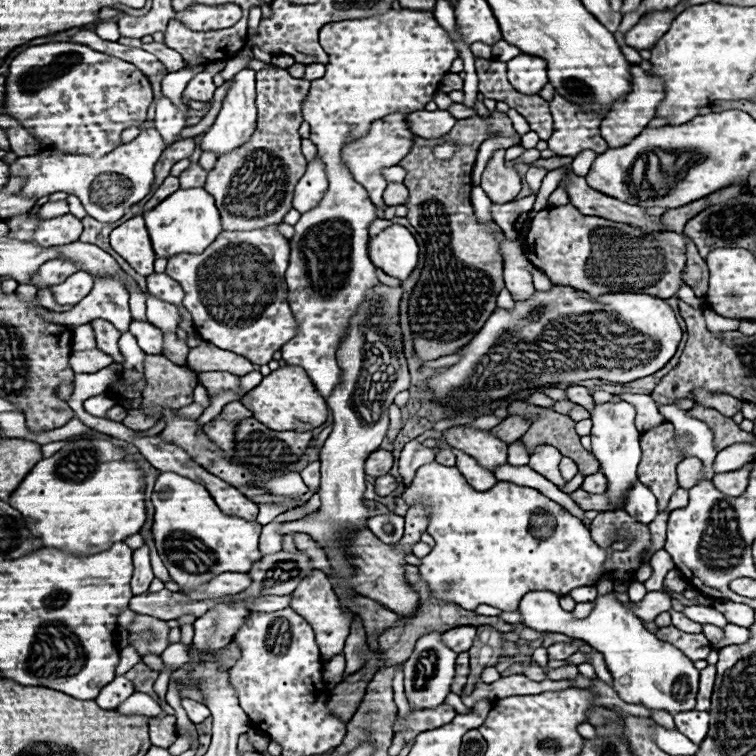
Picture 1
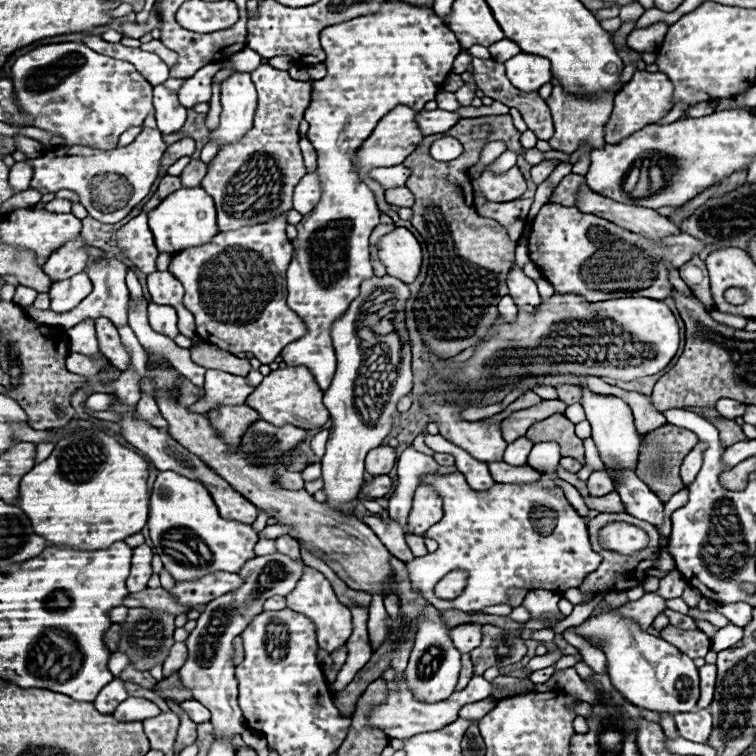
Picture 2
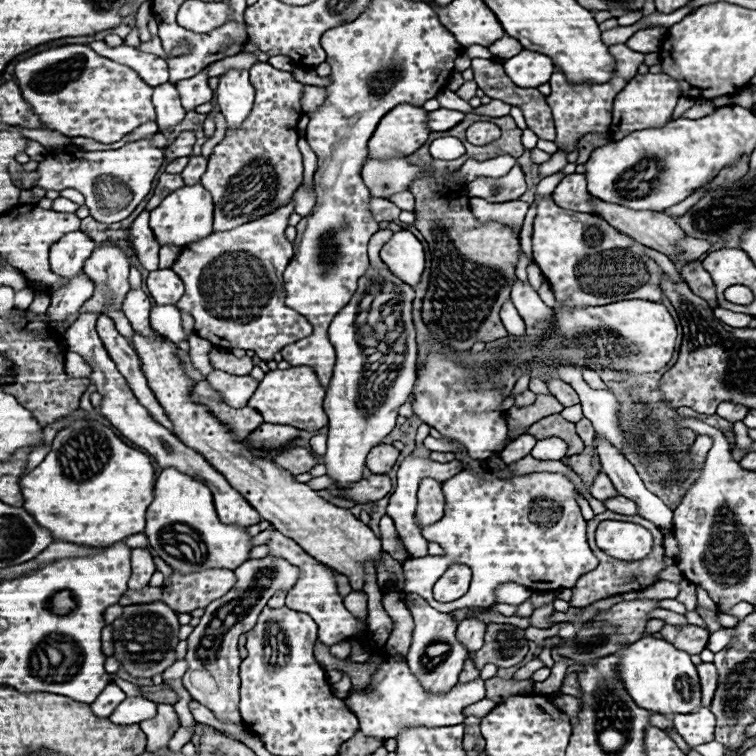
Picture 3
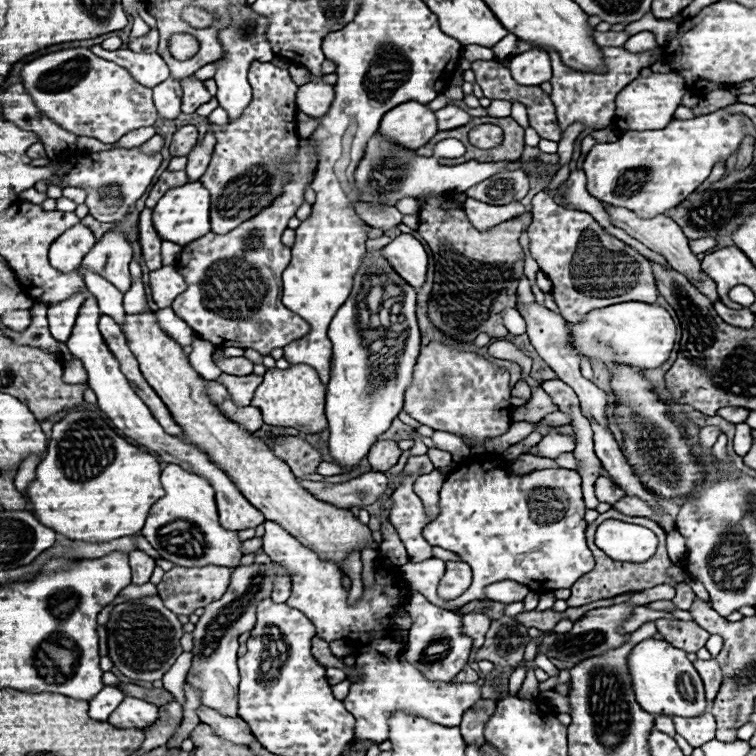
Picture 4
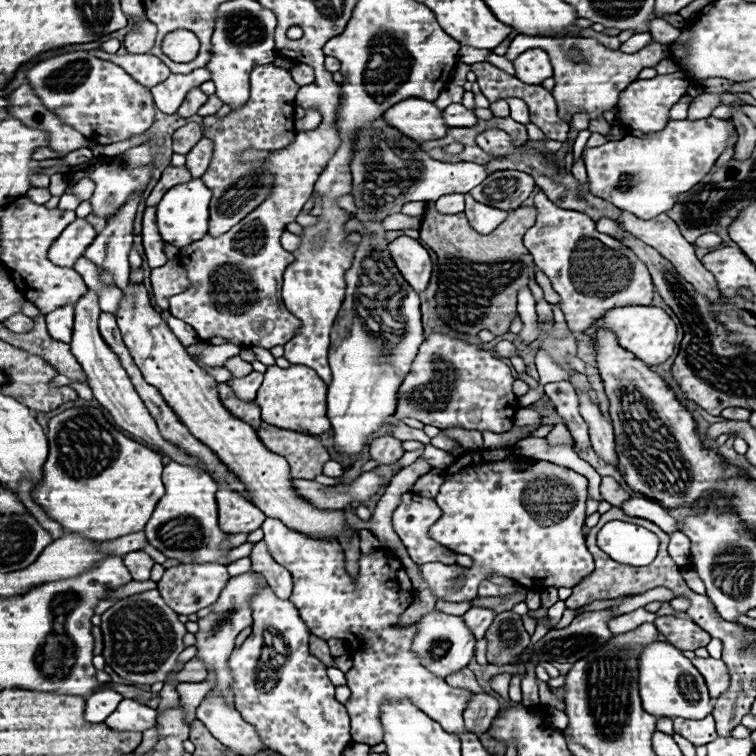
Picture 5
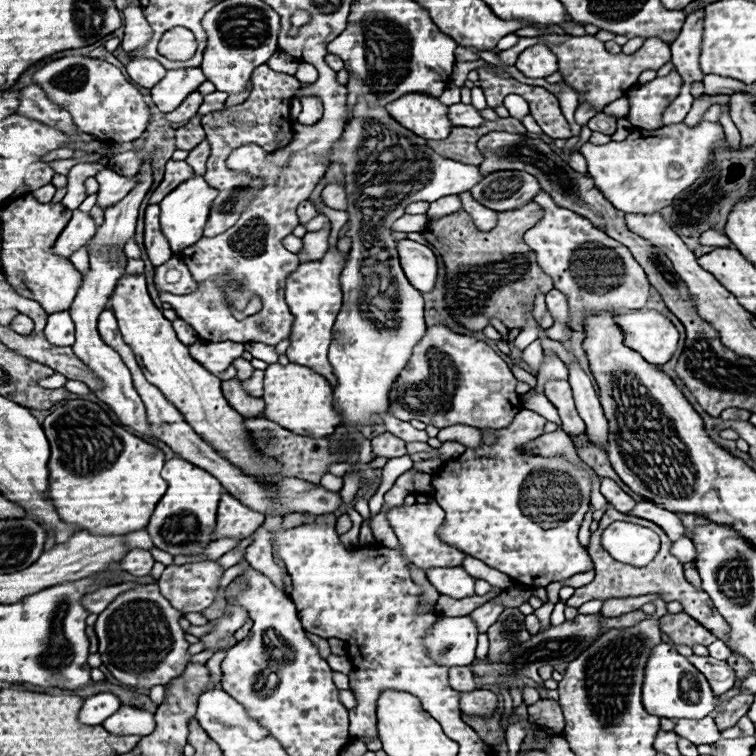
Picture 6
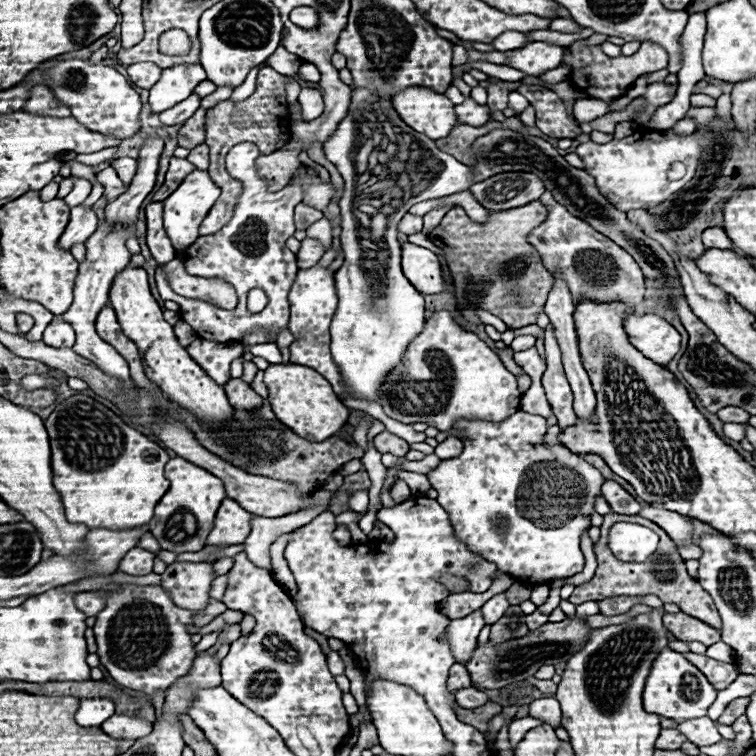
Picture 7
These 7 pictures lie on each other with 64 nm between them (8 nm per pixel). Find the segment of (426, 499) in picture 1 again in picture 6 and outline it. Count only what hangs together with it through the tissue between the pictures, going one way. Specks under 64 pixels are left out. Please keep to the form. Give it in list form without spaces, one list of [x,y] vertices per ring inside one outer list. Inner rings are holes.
[[[520,410],[506,428],[480,428],[482,436],[494,436],[494,444],[488,446],[480,442],[476,448],[466,448],[460,458],[444,462],[444,466],[432,476],[432,486],[436,490],[434,498],[446,510],[440,538],[460,548],[464,554],[508,574],[516,582],[534,588],[562,582],[574,574],[590,570],[590,558],[578,542],[578,530],[584,514],[590,510],[592,474],[564,458],[544,458],[528,452],[526,444],[542,436],[546,422],[546,418],[532,410]],[[432,568],[426,576],[440,594],[452,598],[464,598],[474,594],[474,578],[470,578],[462,568]]]

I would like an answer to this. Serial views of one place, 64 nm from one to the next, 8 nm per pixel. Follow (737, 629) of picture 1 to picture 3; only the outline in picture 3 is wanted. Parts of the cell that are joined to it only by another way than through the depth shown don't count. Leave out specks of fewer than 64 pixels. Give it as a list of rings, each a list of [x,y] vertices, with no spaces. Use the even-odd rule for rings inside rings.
[[[728,630],[712,632],[706,648],[708,648],[708,650],[712,650],[712,652],[720,652],[720,650],[722,650],[722,648],[728,644],[728,640],[730,640],[730,632],[728,632]]]

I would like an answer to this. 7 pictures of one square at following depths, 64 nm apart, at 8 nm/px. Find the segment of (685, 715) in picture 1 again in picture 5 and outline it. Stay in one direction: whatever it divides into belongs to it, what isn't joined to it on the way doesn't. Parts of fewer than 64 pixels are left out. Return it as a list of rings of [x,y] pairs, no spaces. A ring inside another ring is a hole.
[[[706,716],[704,720],[676,718],[674,720],[674,732],[684,736],[686,740],[690,740],[694,746],[704,746],[704,744],[708,744],[708,742],[718,738],[712,716]]]

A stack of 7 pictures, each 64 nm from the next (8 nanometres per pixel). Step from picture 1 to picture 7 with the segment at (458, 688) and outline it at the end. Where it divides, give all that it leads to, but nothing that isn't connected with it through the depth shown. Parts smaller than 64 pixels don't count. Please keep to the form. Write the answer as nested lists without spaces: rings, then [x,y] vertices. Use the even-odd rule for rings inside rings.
[[[454,664],[450,668],[450,676],[448,676],[448,690],[456,692],[456,688],[466,688],[470,686],[470,676],[468,676],[468,670],[462,666],[462,664]]]

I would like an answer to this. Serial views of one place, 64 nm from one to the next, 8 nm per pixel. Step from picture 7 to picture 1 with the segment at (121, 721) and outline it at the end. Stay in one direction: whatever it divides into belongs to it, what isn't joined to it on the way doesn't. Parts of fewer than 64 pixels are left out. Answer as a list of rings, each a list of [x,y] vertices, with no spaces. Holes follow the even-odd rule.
[[[134,692],[128,700],[124,700],[118,708],[116,708],[120,714],[124,716],[132,716],[132,714],[138,714],[138,716],[158,716],[162,710],[160,706],[144,692]]]

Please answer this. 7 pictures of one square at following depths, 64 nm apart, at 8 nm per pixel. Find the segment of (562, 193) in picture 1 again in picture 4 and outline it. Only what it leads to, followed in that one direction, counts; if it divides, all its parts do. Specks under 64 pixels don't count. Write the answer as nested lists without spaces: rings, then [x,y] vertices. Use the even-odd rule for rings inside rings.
[[[578,168],[572,170],[572,174],[570,174],[570,178],[568,178],[568,188],[566,188],[564,200],[568,200],[568,202],[572,204],[572,208],[578,208],[578,210],[584,210],[584,212],[592,214],[592,216],[598,220],[598,224],[600,224],[608,234],[612,234],[612,236],[624,240],[626,244],[630,244],[630,246],[634,246],[634,248],[640,244],[638,240],[630,238],[624,230],[620,230],[618,226],[614,226],[614,224],[610,222],[608,214],[604,212],[602,204],[586,192],[586,176],[584,176],[582,170],[578,170]]]

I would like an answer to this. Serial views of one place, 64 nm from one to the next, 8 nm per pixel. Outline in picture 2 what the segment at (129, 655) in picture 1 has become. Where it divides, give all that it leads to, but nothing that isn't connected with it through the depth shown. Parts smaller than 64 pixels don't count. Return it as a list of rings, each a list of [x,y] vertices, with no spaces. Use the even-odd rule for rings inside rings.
[[[116,652],[116,654],[112,654],[112,656],[110,656],[108,670],[110,670],[114,676],[118,676],[126,666],[128,666],[128,658],[124,658],[124,656],[122,656],[122,652]]]

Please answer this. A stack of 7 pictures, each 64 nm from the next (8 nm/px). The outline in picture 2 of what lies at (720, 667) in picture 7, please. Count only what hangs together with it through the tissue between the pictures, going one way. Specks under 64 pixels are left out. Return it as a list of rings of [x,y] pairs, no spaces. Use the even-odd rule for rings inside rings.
[[[704,664],[698,670],[700,670],[700,700],[698,700],[698,708],[708,708],[710,702],[712,702],[714,684],[716,684],[716,666],[714,664]]]

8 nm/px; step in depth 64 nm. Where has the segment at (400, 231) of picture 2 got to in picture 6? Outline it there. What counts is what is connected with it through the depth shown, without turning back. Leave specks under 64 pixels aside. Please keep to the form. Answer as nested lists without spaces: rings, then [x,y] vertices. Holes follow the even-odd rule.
[[[406,238],[398,242],[398,254],[402,270],[410,284],[420,292],[432,292],[438,274],[438,262],[434,252],[428,246]]]

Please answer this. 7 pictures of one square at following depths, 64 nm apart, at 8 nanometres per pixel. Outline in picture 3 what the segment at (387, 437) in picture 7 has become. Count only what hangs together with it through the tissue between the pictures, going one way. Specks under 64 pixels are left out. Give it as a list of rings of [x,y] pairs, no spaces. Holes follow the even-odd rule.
[[[378,444],[376,448],[372,448],[372,452],[366,458],[366,466],[370,468],[370,472],[374,474],[386,474],[390,472],[390,468],[396,464],[400,456],[400,450],[394,448],[392,444]]]

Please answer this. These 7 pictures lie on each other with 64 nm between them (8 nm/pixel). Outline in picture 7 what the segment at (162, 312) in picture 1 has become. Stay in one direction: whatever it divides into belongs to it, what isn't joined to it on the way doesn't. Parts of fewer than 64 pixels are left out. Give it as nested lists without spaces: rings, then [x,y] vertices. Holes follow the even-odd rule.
[[[178,320],[174,324],[174,334],[182,346],[188,346],[188,344],[192,344],[192,340],[196,340],[196,334],[192,332],[192,328],[188,328],[188,324],[184,324],[182,320]]]

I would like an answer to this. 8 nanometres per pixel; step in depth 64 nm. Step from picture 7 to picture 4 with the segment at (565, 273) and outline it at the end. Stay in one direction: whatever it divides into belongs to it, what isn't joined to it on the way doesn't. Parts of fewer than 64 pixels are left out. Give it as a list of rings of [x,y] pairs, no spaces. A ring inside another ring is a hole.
[[[538,192],[532,198],[532,224],[528,226],[528,238],[530,238],[530,254],[532,258],[538,262],[540,270],[552,280],[552,292],[554,292],[554,300],[560,308],[560,314],[564,316],[564,320],[568,324],[578,324],[584,320],[584,316],[596,308],[606,308],[612,304],[620,304],[620,302],[646,302],[646,304],[654,304],[658,290],[656,290],[656,282],[652,276],[652,268],[650,262],[640,256],[632,246],[624,244],[622,240],[606,234],[598,222],[580,210],[570,210],[570,208],[562,208],[558,206],[546,192]]]

